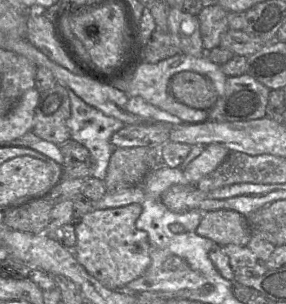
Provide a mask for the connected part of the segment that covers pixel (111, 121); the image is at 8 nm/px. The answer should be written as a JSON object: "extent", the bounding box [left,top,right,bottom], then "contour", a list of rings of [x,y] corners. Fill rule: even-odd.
{"extent":[67,89,125,181],"contour":[[[70,89],[68,95],[71,102],[71,116],[67,120],[67,127],[71,139],[89,150],[94,162],[91,176],[104,181],[110,157],[115,149],[110,141],[111,137],[125,124],[88,105]]]}

